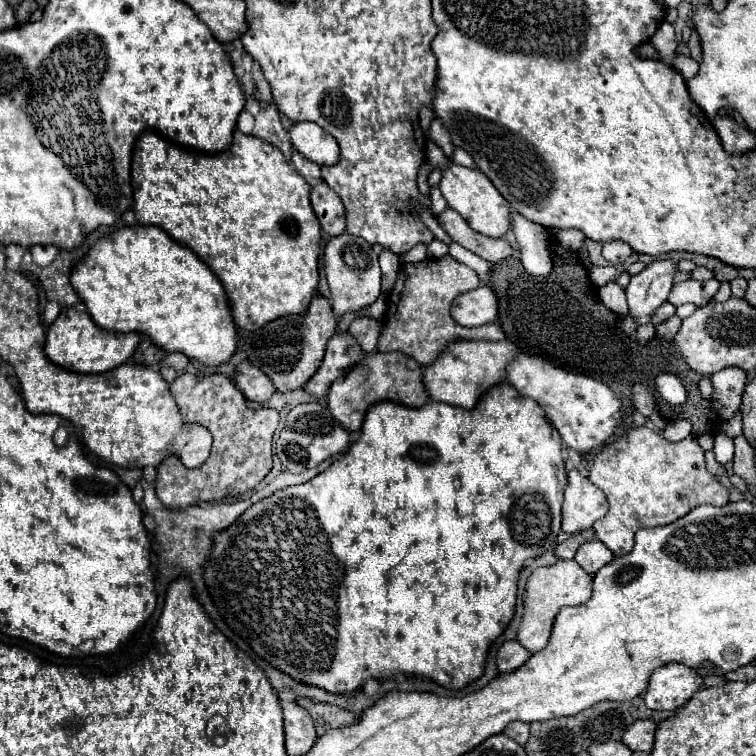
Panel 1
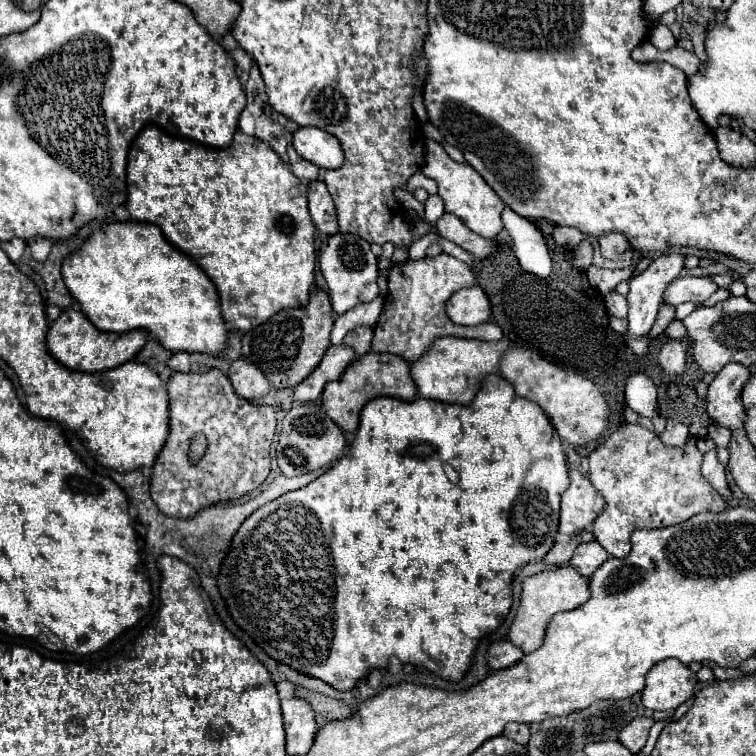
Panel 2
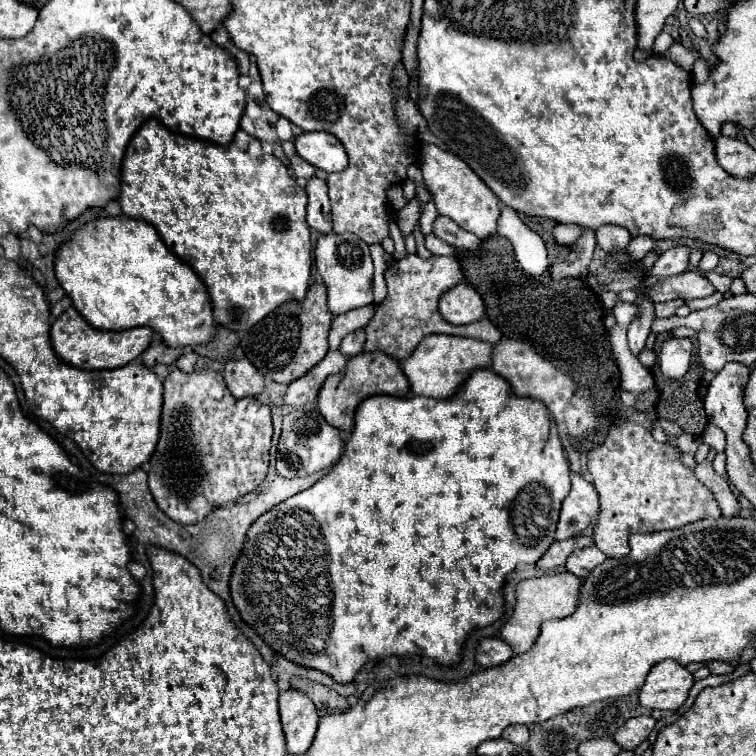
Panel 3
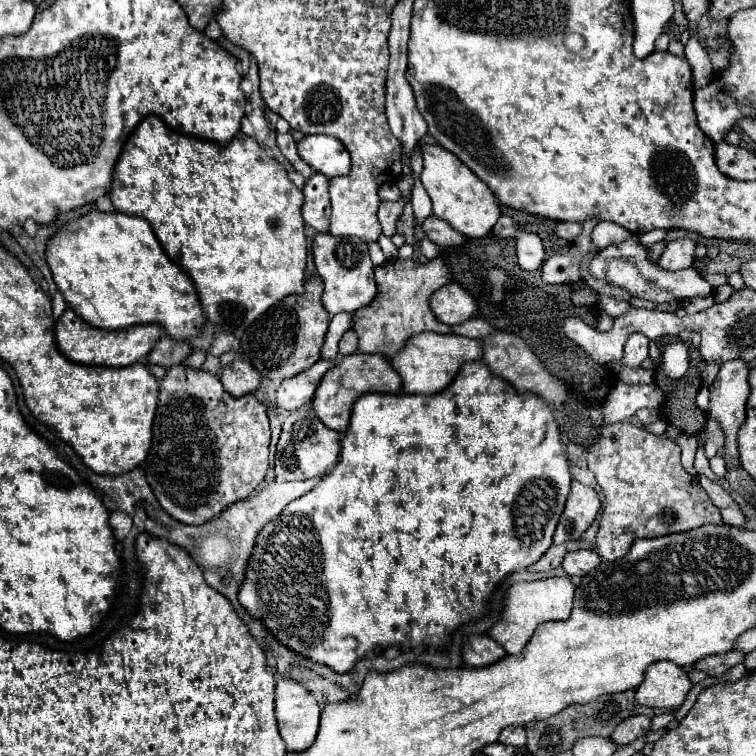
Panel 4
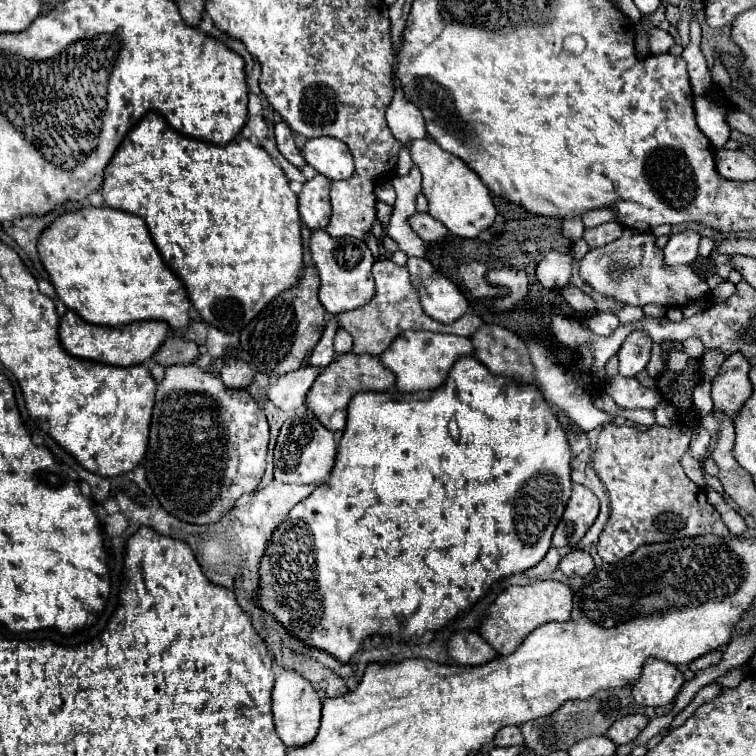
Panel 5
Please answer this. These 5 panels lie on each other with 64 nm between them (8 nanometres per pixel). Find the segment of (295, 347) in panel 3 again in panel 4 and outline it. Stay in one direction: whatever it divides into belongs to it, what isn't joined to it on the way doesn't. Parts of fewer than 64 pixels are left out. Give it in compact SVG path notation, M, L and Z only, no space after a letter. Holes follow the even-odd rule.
M314 276L306 282L304 294L292 294L284 298L244 332L240 340L242 354L264 378L282 382L308 370L320 360L320 350L330 324L330 314L322 306L322 292L324 284L318 276Z

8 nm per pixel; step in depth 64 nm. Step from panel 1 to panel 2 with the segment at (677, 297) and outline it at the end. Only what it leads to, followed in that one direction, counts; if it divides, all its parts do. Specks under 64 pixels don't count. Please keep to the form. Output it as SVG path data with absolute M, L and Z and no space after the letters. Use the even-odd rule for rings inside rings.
M680 276L672 280L672 284L664 292L664 302L678 306L682 302L694 302L700 306L704 300L708 300L718 286L708 276Z

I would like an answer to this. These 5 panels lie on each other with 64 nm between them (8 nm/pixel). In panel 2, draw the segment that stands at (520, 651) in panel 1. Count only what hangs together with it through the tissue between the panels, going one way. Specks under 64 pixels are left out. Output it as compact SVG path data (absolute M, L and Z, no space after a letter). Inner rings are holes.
M502 640L502 642L494 642L488 648L488 664L490 670L504 670L516 664L516 660L520 660L524 656L524 652L514 646L510 640Z

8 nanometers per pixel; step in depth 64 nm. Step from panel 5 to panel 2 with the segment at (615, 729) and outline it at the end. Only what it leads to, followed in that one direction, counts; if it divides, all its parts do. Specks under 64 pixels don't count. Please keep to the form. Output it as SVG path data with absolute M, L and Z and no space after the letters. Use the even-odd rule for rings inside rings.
M634 718L626 728L624 732L620 732L618 740L630 748L630 752L640 752L644 746L646 746L646 740L648 740L648 732L652 728L654 720L652 718Z

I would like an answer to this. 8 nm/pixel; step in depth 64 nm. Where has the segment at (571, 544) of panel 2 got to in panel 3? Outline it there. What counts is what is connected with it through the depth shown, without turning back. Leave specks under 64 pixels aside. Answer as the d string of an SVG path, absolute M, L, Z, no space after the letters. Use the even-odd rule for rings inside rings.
M576 536L576 538L562 540L562 542L554 542L548 548L548 552L536 562L536 566L542 568L542 570L552 570L552 568L564 566L564 562L572 554L572 550L576 550L580 546L590 546L590 544L594 544L594 540L586 538L586 536Z

